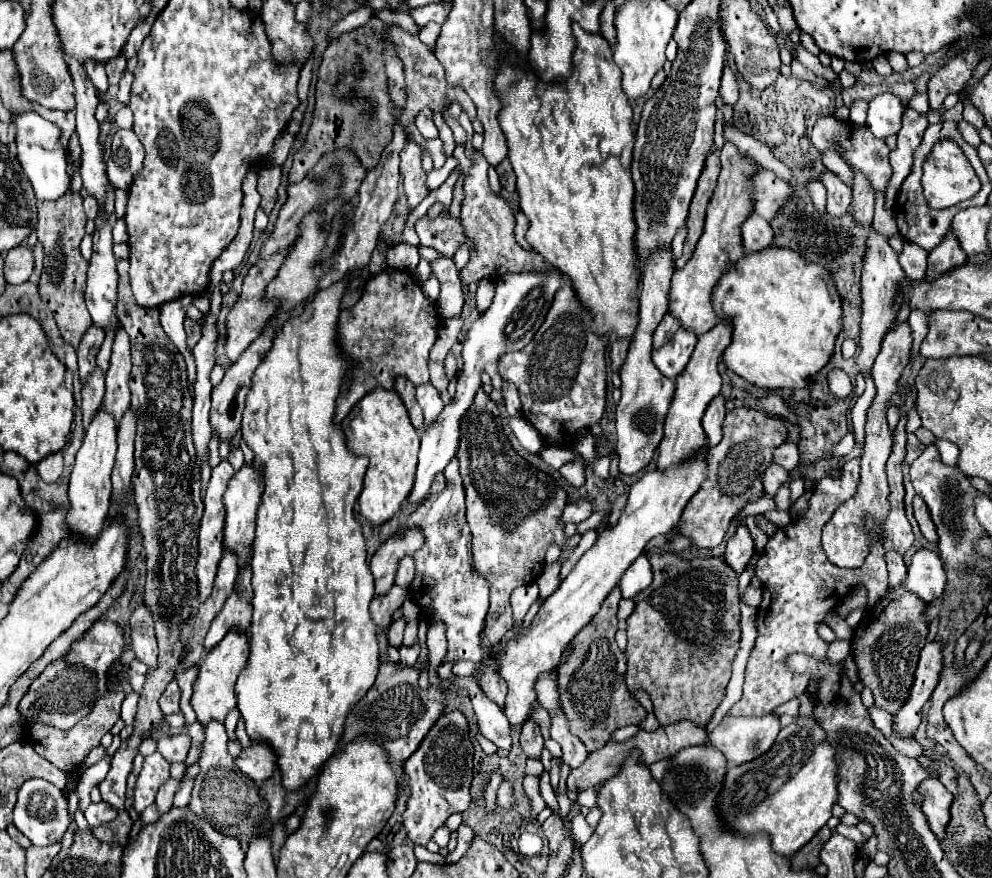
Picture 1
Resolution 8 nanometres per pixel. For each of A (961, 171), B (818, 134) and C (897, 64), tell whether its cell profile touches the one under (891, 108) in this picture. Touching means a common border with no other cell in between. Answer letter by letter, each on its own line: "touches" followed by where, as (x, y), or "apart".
A: apart
B: touches (872, 133)
C: apart

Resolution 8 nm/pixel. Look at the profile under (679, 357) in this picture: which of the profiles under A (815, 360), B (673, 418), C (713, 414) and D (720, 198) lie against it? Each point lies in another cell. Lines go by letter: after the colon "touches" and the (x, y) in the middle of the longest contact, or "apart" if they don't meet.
A: apart
B: touches (689, 359)
C: apart
D: touches (689, 329)

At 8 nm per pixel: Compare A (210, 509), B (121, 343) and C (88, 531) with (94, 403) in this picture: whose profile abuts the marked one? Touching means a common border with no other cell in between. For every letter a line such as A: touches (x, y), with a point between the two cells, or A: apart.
A: apart
B: touches (104, 390)
C: touches (92, 417)

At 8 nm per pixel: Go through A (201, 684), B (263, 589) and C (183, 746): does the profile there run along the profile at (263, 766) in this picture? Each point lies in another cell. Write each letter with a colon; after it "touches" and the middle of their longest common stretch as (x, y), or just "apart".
A: apart
B: touches (270, 748)
C: apart

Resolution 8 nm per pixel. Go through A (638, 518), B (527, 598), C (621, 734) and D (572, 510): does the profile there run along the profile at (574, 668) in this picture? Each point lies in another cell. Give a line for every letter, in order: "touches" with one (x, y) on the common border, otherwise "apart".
A: touches (594, 615)
B: apart
C: touches (621, 727)
D: apart

